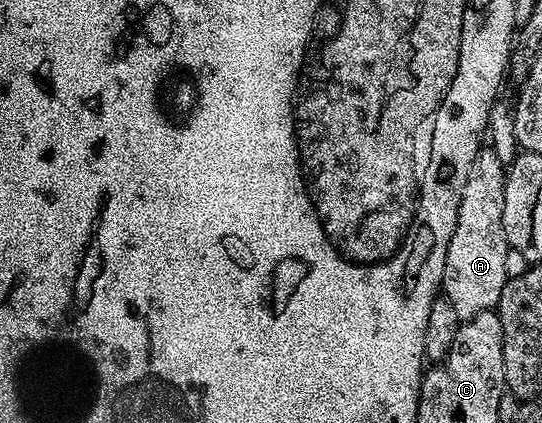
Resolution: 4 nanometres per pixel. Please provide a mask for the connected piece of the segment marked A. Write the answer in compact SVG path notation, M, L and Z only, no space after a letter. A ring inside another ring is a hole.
M481 147L470 175L462 187L462 203L458 203L458 223L446 251L442 296L450 299L461 322L474 315L495 310L500 303L502 287L510 276L510 246L502 227L504 174L506 165L499 161L491 147Z

